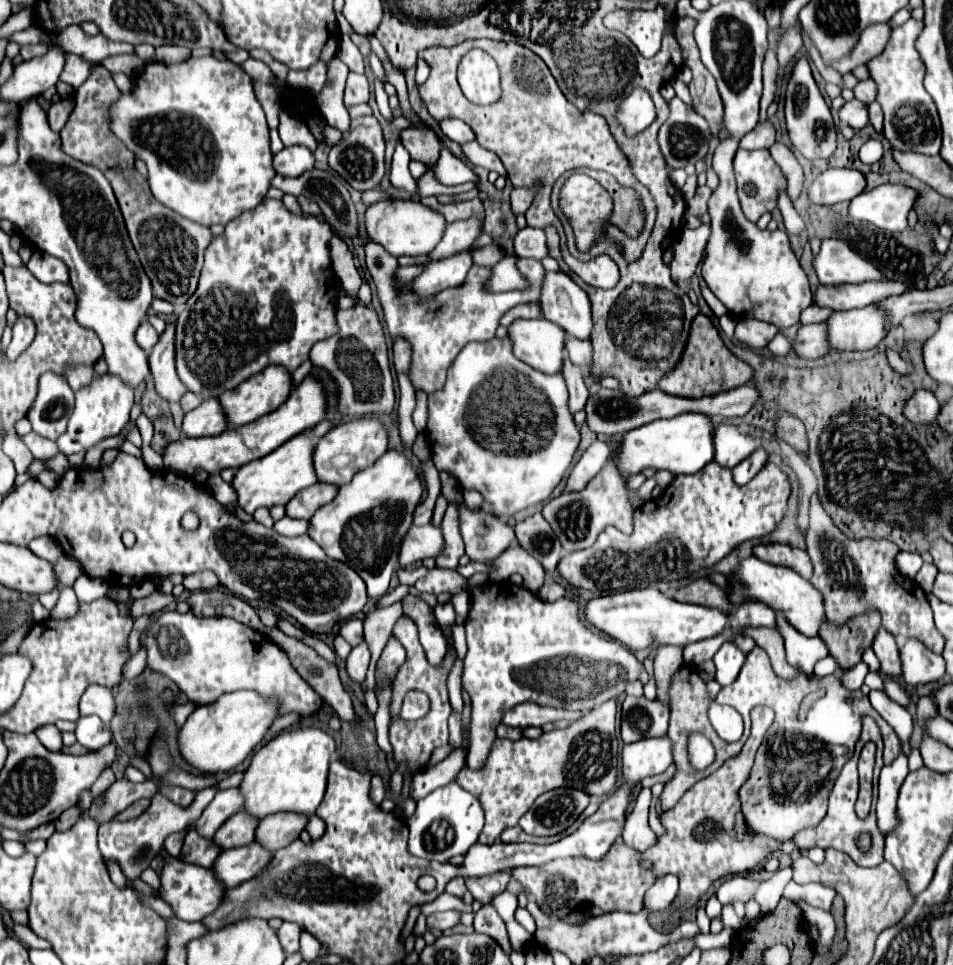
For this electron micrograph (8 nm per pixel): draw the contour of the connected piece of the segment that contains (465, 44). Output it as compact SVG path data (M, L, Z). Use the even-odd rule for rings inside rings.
M466 39L454 47L422 49L422 51L418 51L418 57L422 57L432 69L428 81L418 87L420 97L428 107L428 113L436 121L460 119L460 121L468 123L472 127L472 131L476 133L478 143L484 149L494 151L502 159L514 187L532 187L540 179L542 189L538 191L538 195L534 197L534 203L526 211L526 223L530 227L540 227L540 229L544 229L546 225L554 225L560 236L561 254L566 265L588 285L594 285L600 289L612 289L618 283L616 263L604 253L590 261L574 259L566 247L564 227L550 205L552 185L558 179L558 175L562 175L564 171L588 167L588 169L598 169L598 171L606 171L606 173L614 175L622 187L630 187L640 195L645 225L641 236L636 239L628 238L622 230L618 231L616 227L610 227L608 233L618 245L624 247L624 253L628 259L638 257L642 253L654 227L654 215L656 215L654 201L652 201L652 195L648 193L648 189L644 189L644 185L640 185L636 181L636 177L632 175L630 163L624 157L624 153L620 151L620 147L616 145L606 121L600 115L586 113L586 111L572 107L572 103L566 101L564 93L560 91L558 83L554 81L546 63L536 53L532 53L530 49L526 49L518 43L502 43L502 41L492 41L492 39ZM470 49L486 49L486 53L490 53L496 59L496 63L500 65L504 97L500 97L500 101L496 101L492 105L484 105L484 107L472 105L462 95L456 73L458 73L458 65L460 65L462 57Z

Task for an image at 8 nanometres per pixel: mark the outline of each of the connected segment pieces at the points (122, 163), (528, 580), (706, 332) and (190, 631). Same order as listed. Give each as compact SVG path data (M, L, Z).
M102 65L92 67L88 79L76 89L76 105L60 131L62 149L74 159L102 169L120 203L130 241L146 275L152 281L154 297L170 301L172 305L184 305L198 287L204 251L212 243L214 235L208 227L172 213L172 209L160 205L152 197L146 179L134 169L134 155L128 153L128 149L124 149L124 145L120 145L120 141L116 141L114 133L108 129L108 105L112 105L116 95L120 97L120 91L116 89L110 73Z
M518 543L508 547L500 557L488 563L490 565L490 579L494 581L508 581L512 573L520 573L524 577L524 587L530 591L538 591L544 583L544 567L528 555Z
M698 313L696 319L692 321L692 337L688 337L688 349L684 351L684 361L682 365L678 365L668 377L664 377L664 381L660 381L660 389L676 395L676 397L710 397L710 395L718 395L730 389L736 389L740 385L746 385L754 379L754 371L748 363L740 361L720 339L718 329L712 325L712 321Z
M164 609L146 629L144 647L146 667L170 677L198 705L208 705L218 695L238 689L256 689L266 697L280 699L280 715L296 711L308 717L322 705L320 695L294 671L286 653L234 619L200 619L192 613L180 615Z

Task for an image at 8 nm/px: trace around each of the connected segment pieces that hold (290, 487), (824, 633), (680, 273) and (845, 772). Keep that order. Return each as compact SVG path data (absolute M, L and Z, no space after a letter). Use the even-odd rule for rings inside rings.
M300 433L286 441L284 445L280 445L272 455L240 467L232 481L238 493L238 505L246 513L254 513L258 507L286 505L298 491L316 485L318 477L314 471L314 449L316 439L310 433Z
M872 609L868 613L852 617L844 625L836 625L824 619L818 635L828 645L830 655L836 657L836 661L840 661L840 667L848 669L856 665L862 657L862 651L872 645L872 637L876 635L878 627L880 615Z
M702 225L698 229L684 229L680 237L674 241L674 259L670 263L672 277L678 281L686 281L694 275L698 263L702 261L706 243L710 237L710 225Z
M863 717L862 733L855 747L856 753L854 753L854 757L844 765L844 769L840 771L840 775L838 775L838 779L836 779L836 783L834 783L834 787L832 787L826 817L822 819L822 823L820 823L818 827L812 827L812 829L808 829L808 831L806 831L806 829L800 831L800 833L794 837L796 845L798 845L798 841L824 841L824 849L842 851L842 853L850 855L850 857L854 859L854 863L860 865L860 867L876 867L876 865L880 865L880 863L884 861L884 835L882 835L882 831L878 829L878 823L876 823L876 809L872 809L866 819L860 819L854 809L859 791L857 765L860 752L868 742L874 742L876 743L876 747L878 747L878 753L876 753L878 757L876 757L876 767L874 767L874 801L876 801L876 797L878 797L878 775L880 775L880 769L884 767L884 761L882 761L882 735L880 735L878 725L872 723L870 717ZM864 831L872 833L872 843L874 843L874 847L872 847L870 853L862 853L858 847L854 847L854 837L860 835L860 833L864 833Z

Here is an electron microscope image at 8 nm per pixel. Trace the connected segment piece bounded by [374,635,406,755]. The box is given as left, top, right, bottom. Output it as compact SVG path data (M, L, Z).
M392 635L376 663L376 699L378 699L378 711L374 715L376 721L376 735L378 735L378 745L384 753L392 755L392 745L388 737L388 723L390 721L390 701L392 701L392 683L398 673L398 669L406 661L406 649L402 643Z

